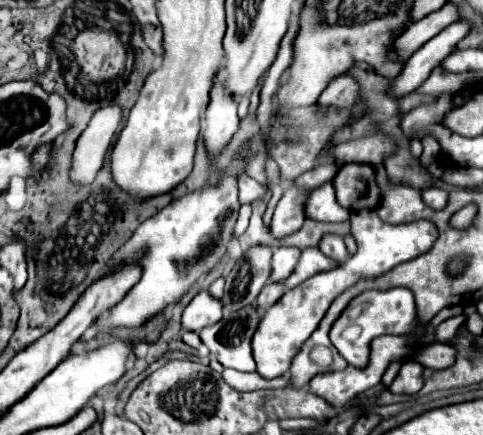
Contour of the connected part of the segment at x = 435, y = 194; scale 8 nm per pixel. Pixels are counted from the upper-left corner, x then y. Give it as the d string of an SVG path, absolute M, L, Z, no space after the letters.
M428 188L428 190L424 190L424 192L422 192L422 198L424 198L424 202L426 202L432 210L442 210L442 208L446 208L446 204L448 204L448 192L444 192L444 190L440 190L440 188Z

